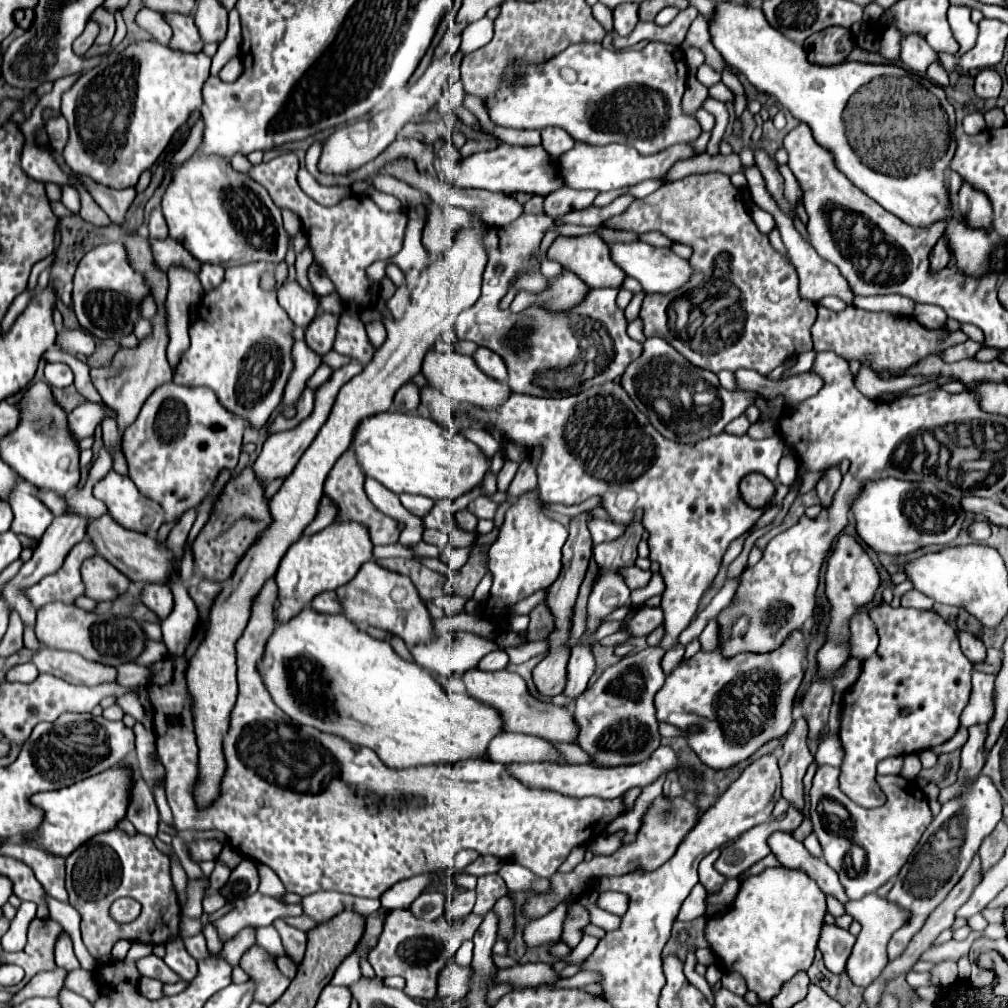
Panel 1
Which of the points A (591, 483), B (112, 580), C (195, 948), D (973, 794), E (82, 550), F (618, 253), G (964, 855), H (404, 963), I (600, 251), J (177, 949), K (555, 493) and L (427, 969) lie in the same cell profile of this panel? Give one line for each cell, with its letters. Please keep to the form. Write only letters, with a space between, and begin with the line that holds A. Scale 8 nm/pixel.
A K
B
C
D G
E
F
H L
I
J

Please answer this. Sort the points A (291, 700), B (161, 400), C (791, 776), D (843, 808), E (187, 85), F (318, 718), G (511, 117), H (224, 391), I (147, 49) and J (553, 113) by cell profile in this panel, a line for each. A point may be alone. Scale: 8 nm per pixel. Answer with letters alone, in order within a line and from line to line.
A F
B
C
D
E I
G J
H

